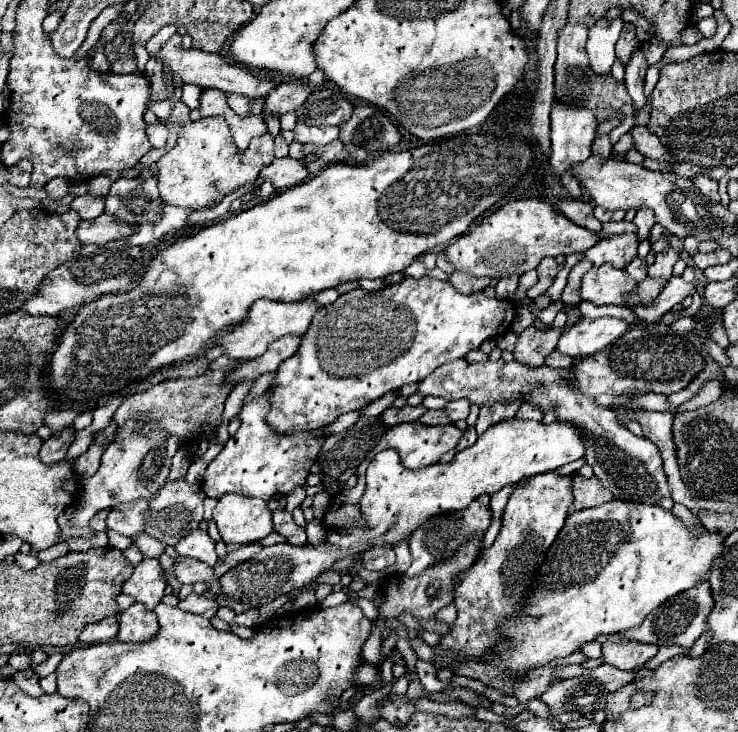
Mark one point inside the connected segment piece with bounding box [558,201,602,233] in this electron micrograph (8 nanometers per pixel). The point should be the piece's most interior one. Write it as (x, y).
(578, 212)

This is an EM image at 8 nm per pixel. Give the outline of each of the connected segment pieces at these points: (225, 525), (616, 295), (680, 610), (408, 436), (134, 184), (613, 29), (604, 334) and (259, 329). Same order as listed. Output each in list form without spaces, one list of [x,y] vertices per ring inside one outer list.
[[[228,493],[214,507],[214,521],[224,543],[248,545],[274,533],[272,511],[264,499]]]
[[[606,263],[602,267],[592,267],[588,273],[584,273],[580,299],[594,305],[624,305],[624,295],[630,293],[634,287],[636,281],[624,275],[622,269]]]
[[[698,583],[698,587],[690,587],[690,591],[682,591],[682,595],[674,595],[674,599],[662,603],[650,619],[644,619],[644,623],[636,629],[614,633],[614,635],[599,635],[596,641],[603,644],[606,641],[636,641],[636,643],[654,643],[654,645],[684,645],[692,647],[694,641],[706,631],[706,619],[710,611],[714,609],[714,597],[710,591],[710,583]]]
[[[420,421],[400,423],[390,427],[372,455],[380,453],[386,447],[398,447],[404,455],[404,467],[420,469],[432,463],[438,463],[444,453],[454,449],[462,437],[462,431],[456,425],[422,425]]]
[[[118,179],[112,183],[106,195],[106,213],[130,221],[150,223],[162,219],[162,199],[156,187],[156,179]]]
[[[620,17],[608,21],[608,19],[598,19],[598,23],[594,23],[590,27],[590,35],[588,35],[588,43],[586,43],[586,51],[590,57],[590,65],[594,71],[598,71],[600,75],[610,73],[610,67],[616,59],[614,53],[614,45],[620,37],[624,21]]]
[[[600,317],[600,319],[582,319],[580,323],[568,327],[558,345],[556,351],[570,357],[588,357],[604,347],[608,347],[614,339],[624,335],[628,331],[628,323],[614,317]]]
[[[258,299],[250,311],[246,323],[238,323],[236,327],[228,329],[224,335],[216,337],[216,345],[226,349],[226,355],[230,359],[254,359],[266,351],[266,347],[284,337],[284,335],[304,335],[310,327],[310,321],[314,313],[318,311],[318,305],[312,299],[304,299],[298,303],[280,303],[280,301],[270,301],[270,299]]]

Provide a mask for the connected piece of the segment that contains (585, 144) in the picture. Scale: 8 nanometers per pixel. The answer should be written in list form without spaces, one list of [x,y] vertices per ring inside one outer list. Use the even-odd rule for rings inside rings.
[[[554,103],[550,167],[556,177],[562,177],[574,163],[582,163],[590,157],[596,125],[592,111]]]

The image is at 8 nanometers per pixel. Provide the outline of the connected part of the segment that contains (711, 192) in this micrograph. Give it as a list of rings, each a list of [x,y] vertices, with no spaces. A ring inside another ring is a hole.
[[[700,173],[700,175],[692,177],[692,181],[694,181],[694,185],[696,185],[706,197],[710,197],[714,203],[720,201],[720,195],[718,195],[718,183],[716,183],[714,179],[710,179],[706,173]]]

